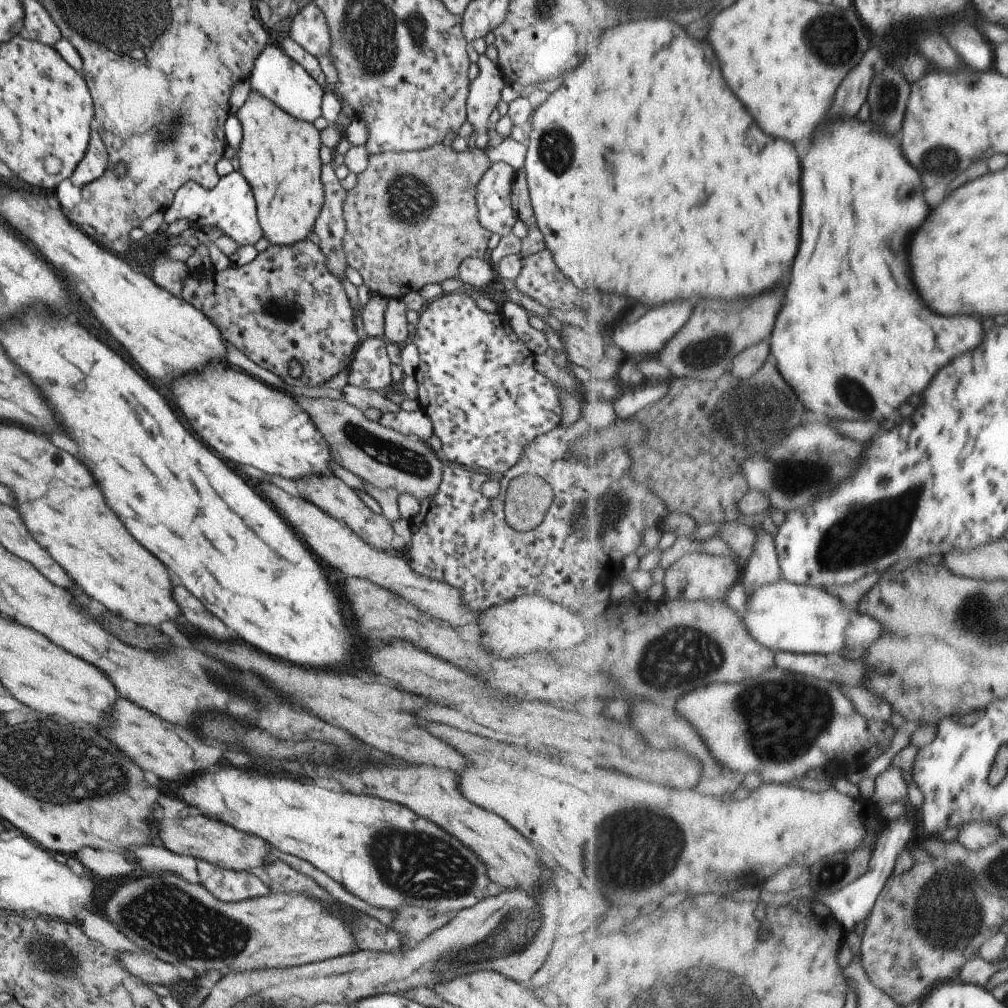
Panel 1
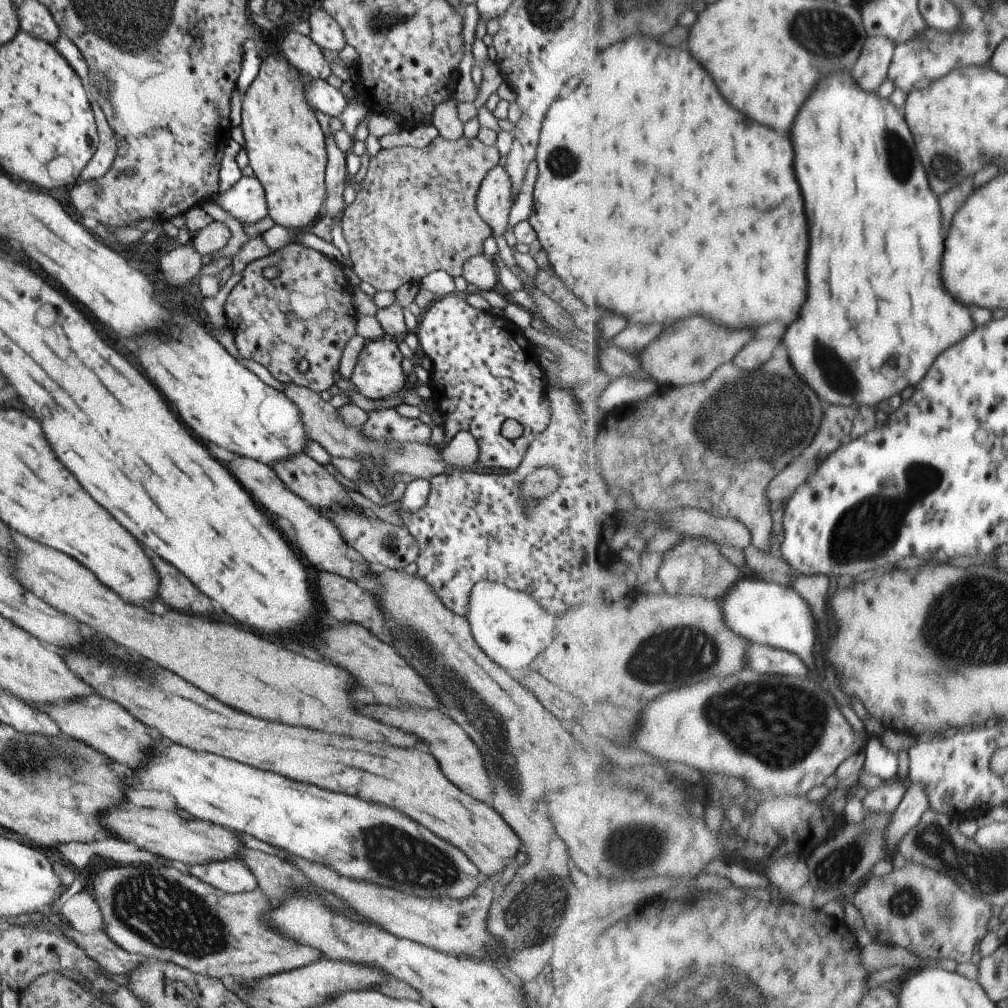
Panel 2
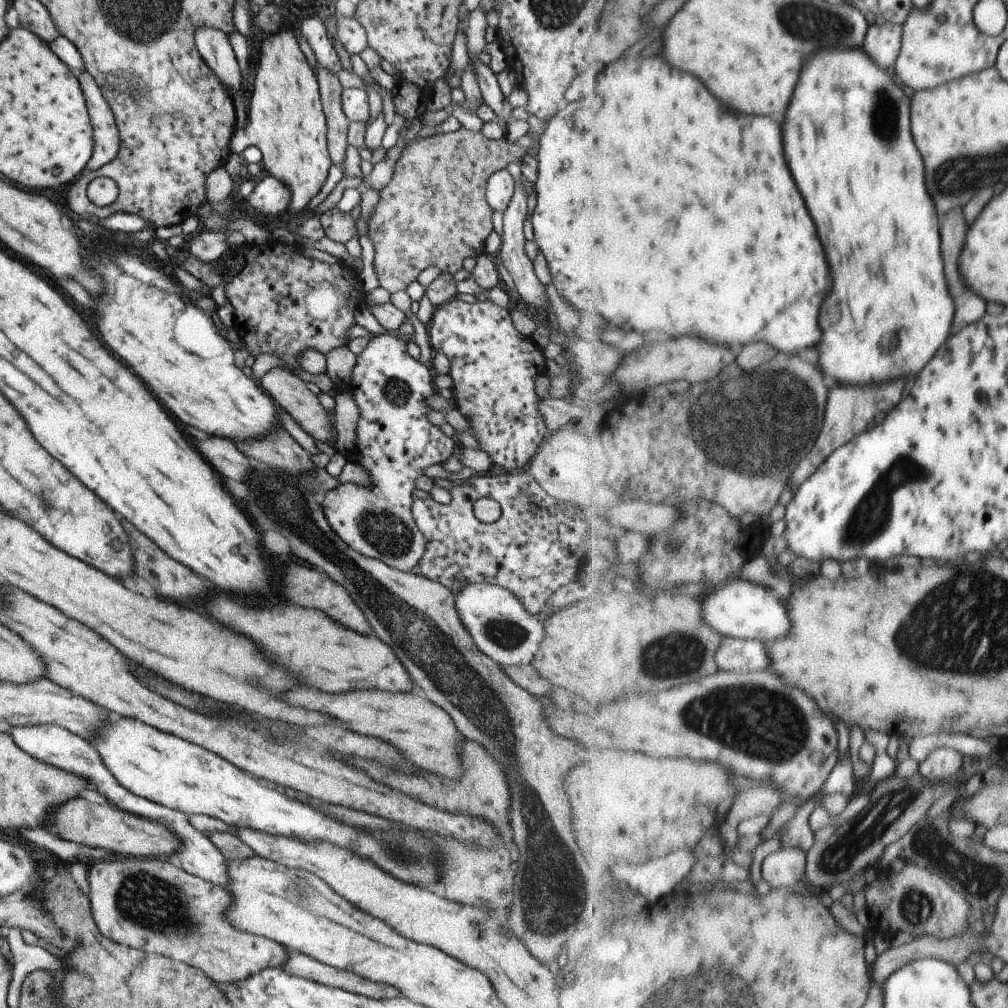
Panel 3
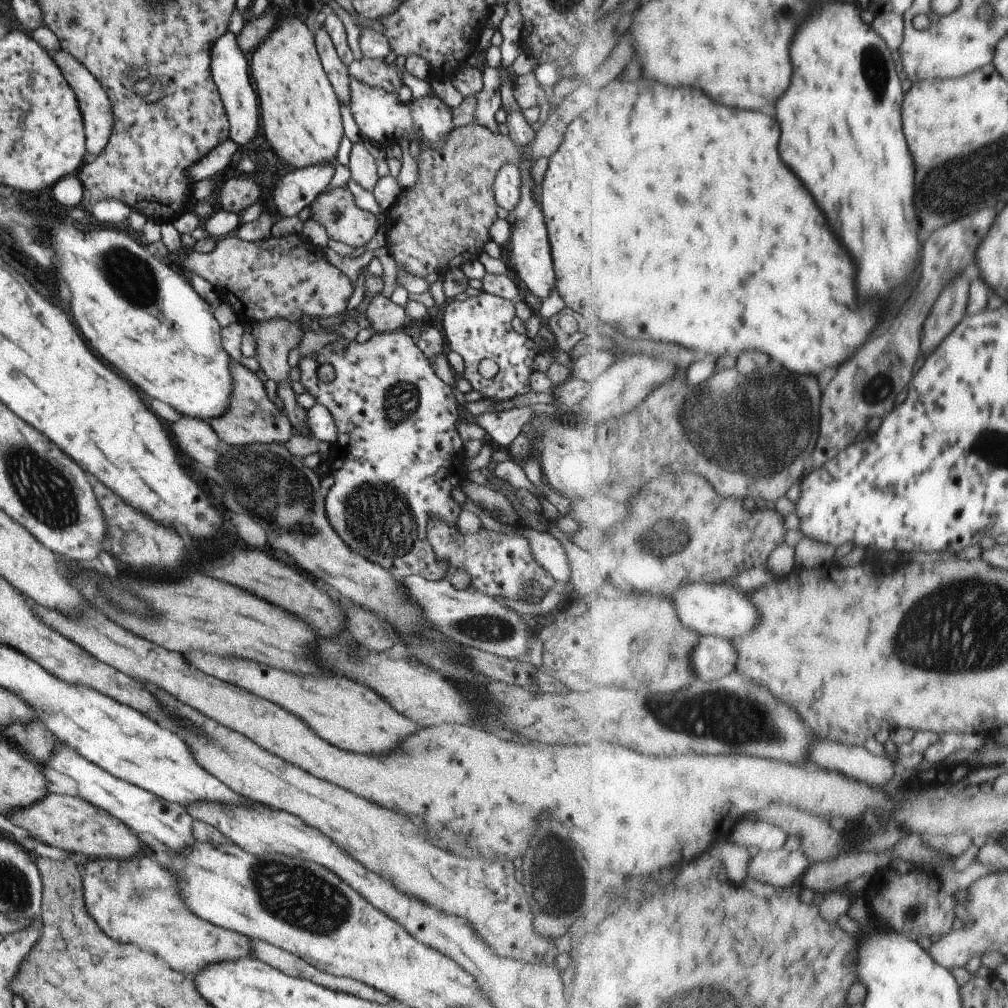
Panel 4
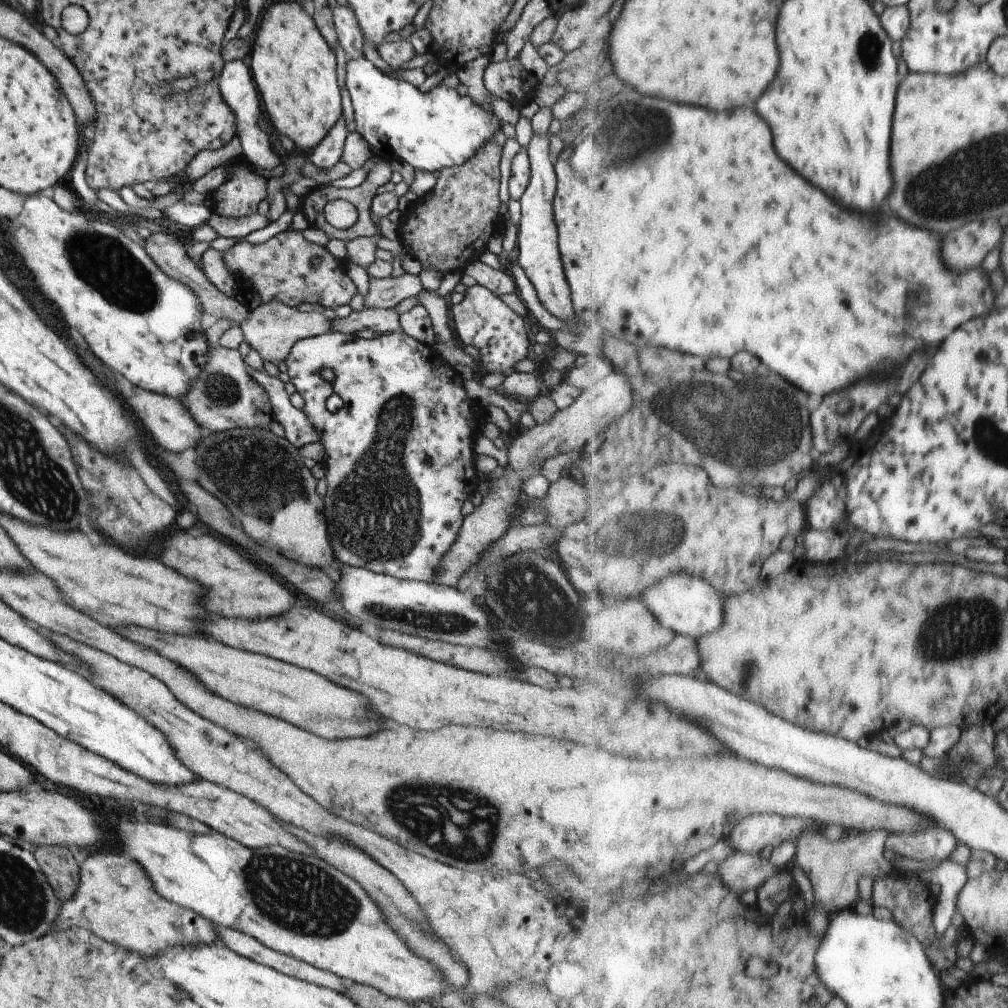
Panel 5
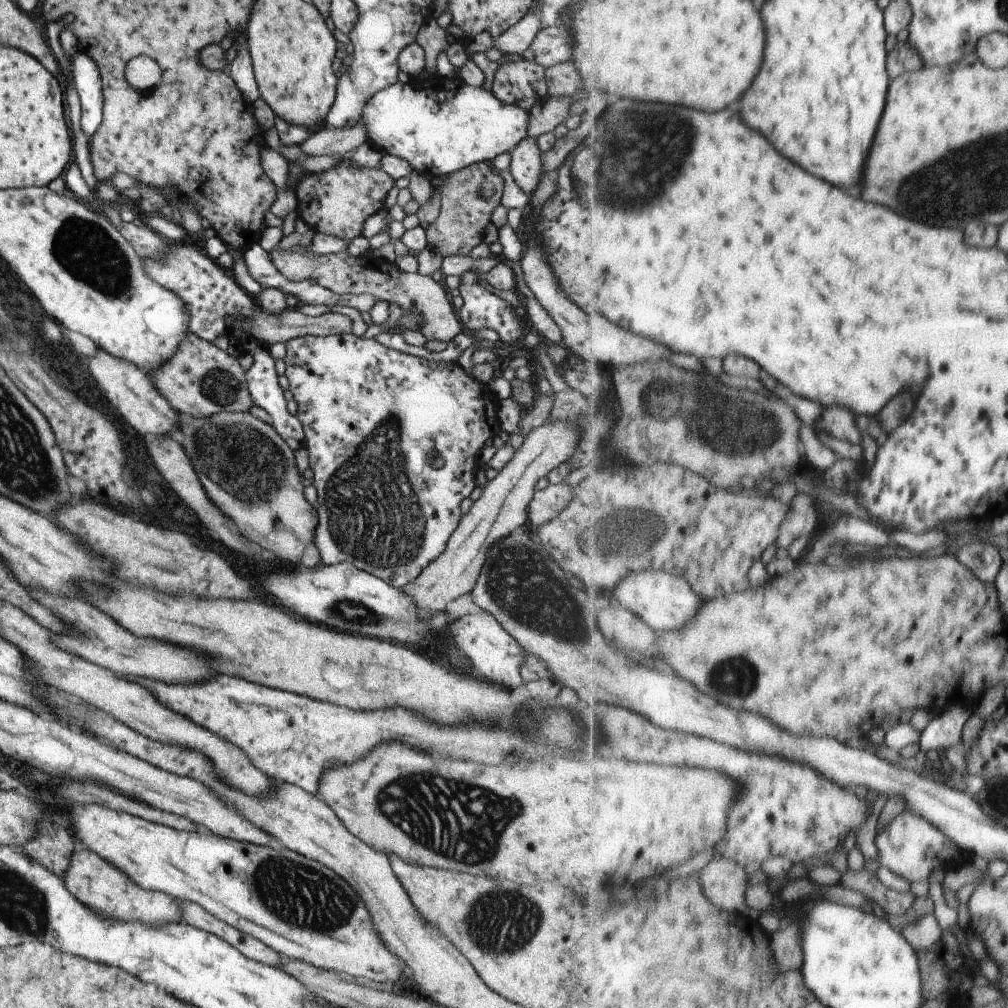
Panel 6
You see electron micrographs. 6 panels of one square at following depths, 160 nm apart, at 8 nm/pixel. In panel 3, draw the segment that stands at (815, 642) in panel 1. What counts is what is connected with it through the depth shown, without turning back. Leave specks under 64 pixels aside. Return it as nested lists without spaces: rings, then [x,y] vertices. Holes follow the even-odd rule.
[[[734,579],[702,598],[704,620],[724,637],[768,642],[789,635],[793,627],[787,604],[771,589],[751,580]]]

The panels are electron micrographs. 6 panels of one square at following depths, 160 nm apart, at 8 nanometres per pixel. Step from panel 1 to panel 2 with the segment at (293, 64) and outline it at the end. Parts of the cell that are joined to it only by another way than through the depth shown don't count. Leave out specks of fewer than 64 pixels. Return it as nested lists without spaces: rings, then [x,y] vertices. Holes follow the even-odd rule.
[[[303,73],[301,79],[305,86],[305,97],[315,111],[320,110],[331,117],[338,117],[344,112],[350,101],[340,89],[330,85],[326,79],[313,79],[310,82]]]

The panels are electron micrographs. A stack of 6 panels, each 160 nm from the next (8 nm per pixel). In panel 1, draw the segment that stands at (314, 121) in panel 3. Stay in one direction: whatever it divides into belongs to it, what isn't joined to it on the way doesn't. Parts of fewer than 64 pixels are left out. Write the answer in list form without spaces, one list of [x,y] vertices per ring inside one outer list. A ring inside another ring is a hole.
[[[251,91],[235,114],[243,126],[243,139],[238,150],[240,172],[251,184],[256,199],[257,215],[263,236],[272,245],[291,245],[306,239],[315,227],[325,192],[321,181],[320,131],[313,123],[300,120],[284,112],[272,100],[258,91]]]

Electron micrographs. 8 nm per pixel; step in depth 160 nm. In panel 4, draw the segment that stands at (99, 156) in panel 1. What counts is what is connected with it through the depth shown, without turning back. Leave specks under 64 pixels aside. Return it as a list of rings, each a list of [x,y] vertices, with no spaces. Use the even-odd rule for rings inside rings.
[[[62,51],[51,54],[52,60],[56,62],[56,66],[60,68],[62,76],[66,78],[66,82],[72,86],[76,100],[82,112],[82,120],[84,120],[84,132],[86,132],[86,149],[89,159],[98,156],[100,152],[104,152],[104,148],[108,146],[108,140],[112,136],[112,128],[114,128],[114,116],[110,100],[104,91],[104,88],[99,84],[99,80],[82,65],[76,58],[73,58],[68,53]]]

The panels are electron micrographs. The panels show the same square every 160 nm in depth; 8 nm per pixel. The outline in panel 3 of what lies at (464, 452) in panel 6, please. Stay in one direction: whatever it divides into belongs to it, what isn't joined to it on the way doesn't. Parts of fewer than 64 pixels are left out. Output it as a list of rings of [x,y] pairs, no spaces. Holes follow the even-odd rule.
[[[397,333],[374,334],[363,352],[357,356],[350,382],[347,382],[348,394],[359,408],[353,456],[370,474],[372,482],[366,486],[354,482],[340,483],[325,494],[321,504],[332,530],[349,547],[365,557],[381,560],[405,573],[417,570],[425,551],[424,535],[416,526],[411,511],[412,503],[415,502],[412,492],[416,490],[416,480],[428,466],[446,462],[459,447],[455,438],[448,437],[438,425],[428,420],[428,412],[432,409],[427,401],[438,393],[434,384],[436,374],[409,353],[407,344],[408,341],[403,340]]]

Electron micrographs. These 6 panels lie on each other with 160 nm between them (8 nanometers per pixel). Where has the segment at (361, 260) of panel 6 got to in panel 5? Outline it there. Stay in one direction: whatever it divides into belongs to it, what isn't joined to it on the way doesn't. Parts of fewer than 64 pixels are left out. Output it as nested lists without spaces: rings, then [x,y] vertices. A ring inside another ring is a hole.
[[[282,231],[257,245],[241,239],[222,254],[236,278],[239,293],[256,291],[257,302],[276,299],[291,307],[335,310],[337,306],[348,304],[357,293],[356,285],[344,273],[343,261],[334,257],[326,247],[306,241],[301,232]],[[314,256],[320,258],[320,264],[312,270]],[[423,288],[416,298],[431,316],[435,339],[440,343],[450,343],[454,339],[454,332],[450,328],[450,309],[444,297],[437,291]]]

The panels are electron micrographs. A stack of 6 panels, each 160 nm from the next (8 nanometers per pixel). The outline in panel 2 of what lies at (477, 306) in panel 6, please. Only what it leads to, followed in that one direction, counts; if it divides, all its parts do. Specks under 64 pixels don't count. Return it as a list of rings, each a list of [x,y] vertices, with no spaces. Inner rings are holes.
[[[454,292],[434,300],[430,308],[423,310],[418,326],[414,331],[419,340],[418,351],[432,359],[431,398],[444,420],[446,446],[453,436],[460,431],[468,431],[479,446],[477,464],[484,468],[515,469],[524,458],[530,443],[548,428],[551,410],[547,399],[547,372],[539,364],[535,348],[527,340],[524,330],[518,328],[504,316],[472,307],[465,299],[465,294]],[[507,418],[514,418],[522,424],[522,436],[509,440],[500,433],[500,426]]]

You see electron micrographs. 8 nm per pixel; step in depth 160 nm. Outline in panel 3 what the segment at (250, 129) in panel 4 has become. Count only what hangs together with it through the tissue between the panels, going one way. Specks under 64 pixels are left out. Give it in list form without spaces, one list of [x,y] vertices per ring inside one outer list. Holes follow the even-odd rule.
[[[198,28],[194,36],[200,56],[221,82],[229,89],[236,111],[236,128],[242,130],[248,120],[248,106],[244,103],[242,72],[230,43],[229,36],[221,30]]]

